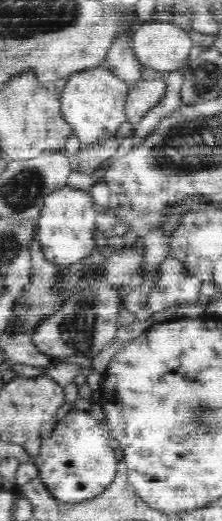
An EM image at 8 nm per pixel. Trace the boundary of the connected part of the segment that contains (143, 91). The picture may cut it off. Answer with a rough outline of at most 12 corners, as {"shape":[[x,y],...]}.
{"shape":[[163,78],[129,83],[125,113],[137,123],[166,93]]}

